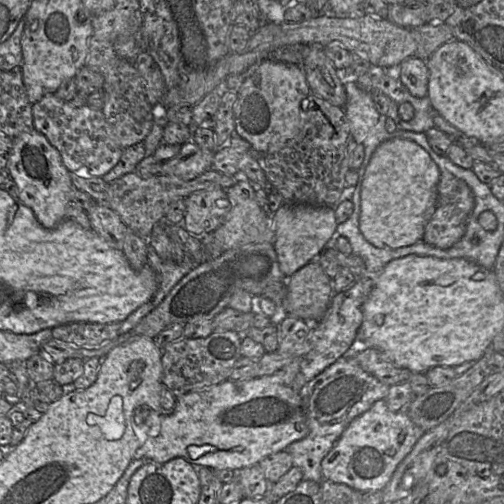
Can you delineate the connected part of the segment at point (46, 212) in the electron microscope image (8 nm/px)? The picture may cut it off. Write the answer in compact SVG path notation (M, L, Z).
M36 129L25 131L13 138L8 162L8 173L16 183L19 201L31 208L46 229L53 229L67 218L73 183L70 172L62 163L59 151Z

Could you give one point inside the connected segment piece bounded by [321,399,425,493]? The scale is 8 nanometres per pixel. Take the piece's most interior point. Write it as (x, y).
(365, 456)

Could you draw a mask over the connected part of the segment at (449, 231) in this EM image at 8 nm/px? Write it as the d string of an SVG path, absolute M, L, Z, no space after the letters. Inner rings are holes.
M449 172L440 173L436 209L423 241L441 249L455 245L465 234L475 200L467 183Z

